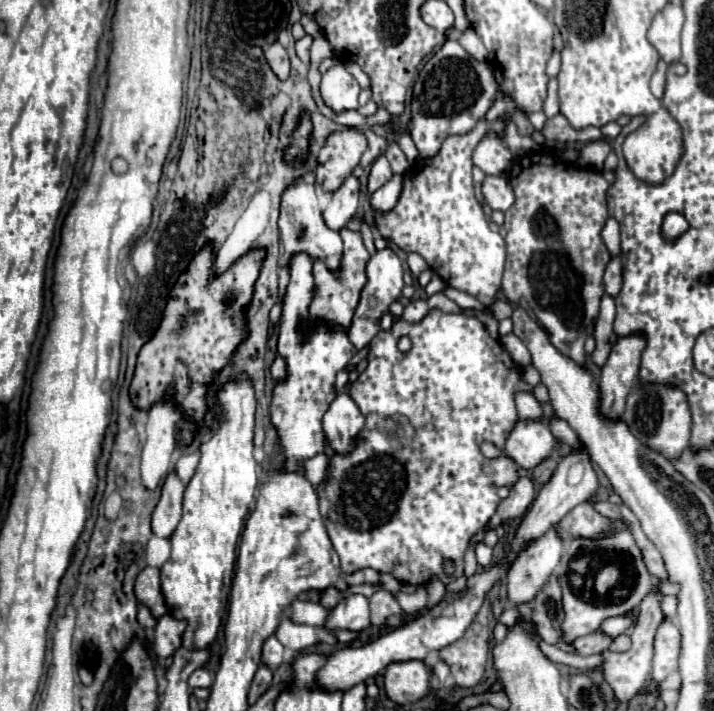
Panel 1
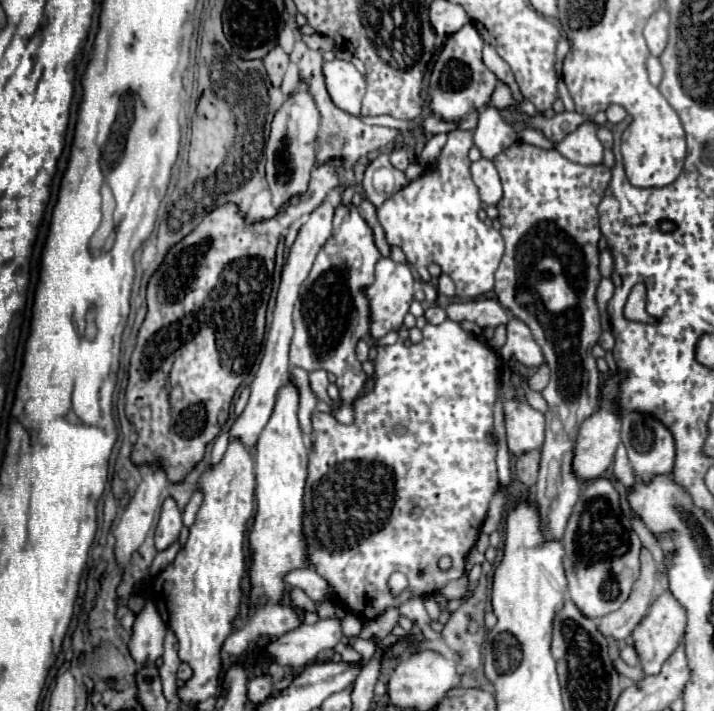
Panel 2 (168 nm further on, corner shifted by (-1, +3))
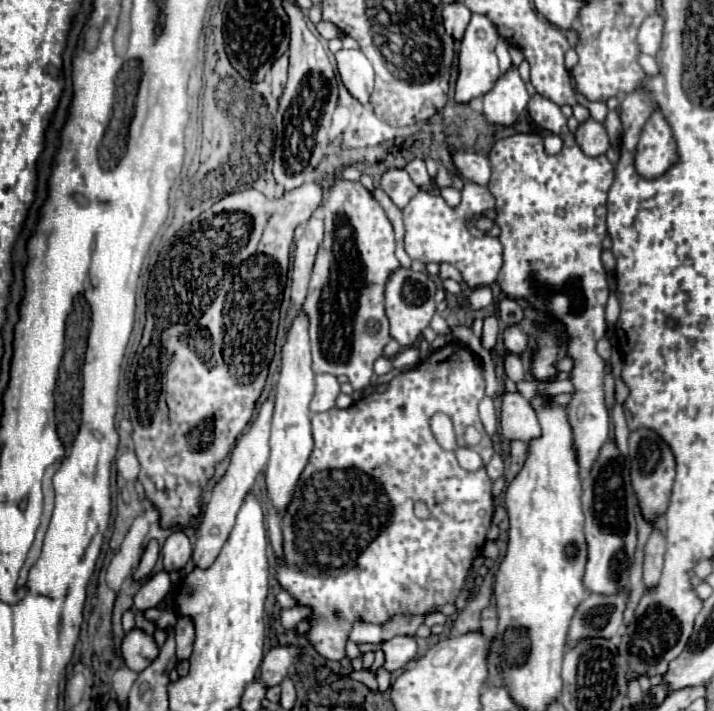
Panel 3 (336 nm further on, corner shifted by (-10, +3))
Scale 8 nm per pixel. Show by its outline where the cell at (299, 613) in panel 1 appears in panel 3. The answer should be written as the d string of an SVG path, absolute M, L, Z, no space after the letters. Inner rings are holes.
M178 617L175 625L176 657L189 659L192 654L192 643L194 643L194 623L190 617Z

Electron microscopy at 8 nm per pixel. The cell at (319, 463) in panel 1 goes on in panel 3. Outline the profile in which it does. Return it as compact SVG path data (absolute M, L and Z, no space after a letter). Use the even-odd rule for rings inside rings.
M316 375L316 393L310 403L310 411L328 411L340 393L340 385L334 375Z

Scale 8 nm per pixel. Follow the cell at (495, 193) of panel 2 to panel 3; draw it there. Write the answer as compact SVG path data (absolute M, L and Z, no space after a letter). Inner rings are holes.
M454 151L452 165L460 177L466 181L474 181L476 185L488 185L490 181L490 161L486 155L468 153L468 151Z

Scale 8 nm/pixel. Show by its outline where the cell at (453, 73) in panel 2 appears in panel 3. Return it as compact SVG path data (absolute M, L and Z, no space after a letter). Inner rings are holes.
M474 13L466 27L462 45L460 45L460 57L458 57L460 71L458 71L458 81L456 81L456 101L468 103L476 97L482 97L486 91L490 91L494 79L498 79L498 75L500 75L498 59L494 53L496 41L498 41L498 31L496 31L494 23L486 15Z

